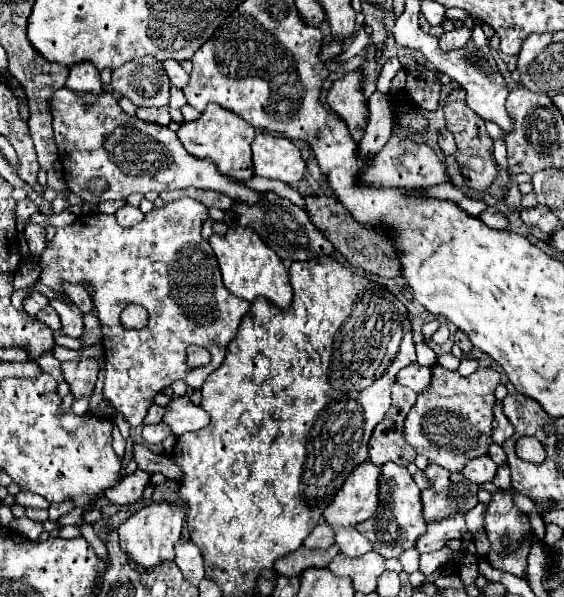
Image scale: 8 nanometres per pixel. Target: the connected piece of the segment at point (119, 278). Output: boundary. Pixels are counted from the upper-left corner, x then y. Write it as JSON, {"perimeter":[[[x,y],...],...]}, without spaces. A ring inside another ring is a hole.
{"perimeter":[[[179,199],[167,203],[161,209],[153,207],[145,219],[133,227],[123,229],[117,225],[113,215],[79,215],[71,225],[57,229],[49,247],[41,253],[41,275],[39,283],[51,291],[63,295],[63,283],[89,285],[93,289],[93,307],[103,331],[103,347],[107,359],[105,387],[103,395],[111,401],[113,409],[125,415],[131,427],[139,427],[153,403],[153,397],[169,387],[173,381],[181,379],[193,389],[201,389],[205,379],[223,363],[229,341],[235,337],[239,321],[249,311],[249,303],[227,291],[221,279],[219,263],[211,245],[201,237],[201,225],[207,219],[207,207],[195,199]],[[127,303],[139,303],[149,311],[149,325],[145,329],[127,331],[121,327],[119,313]],[[201,345],[211,353],[211,361],[203,367],[187,365],[187,347]]]}

